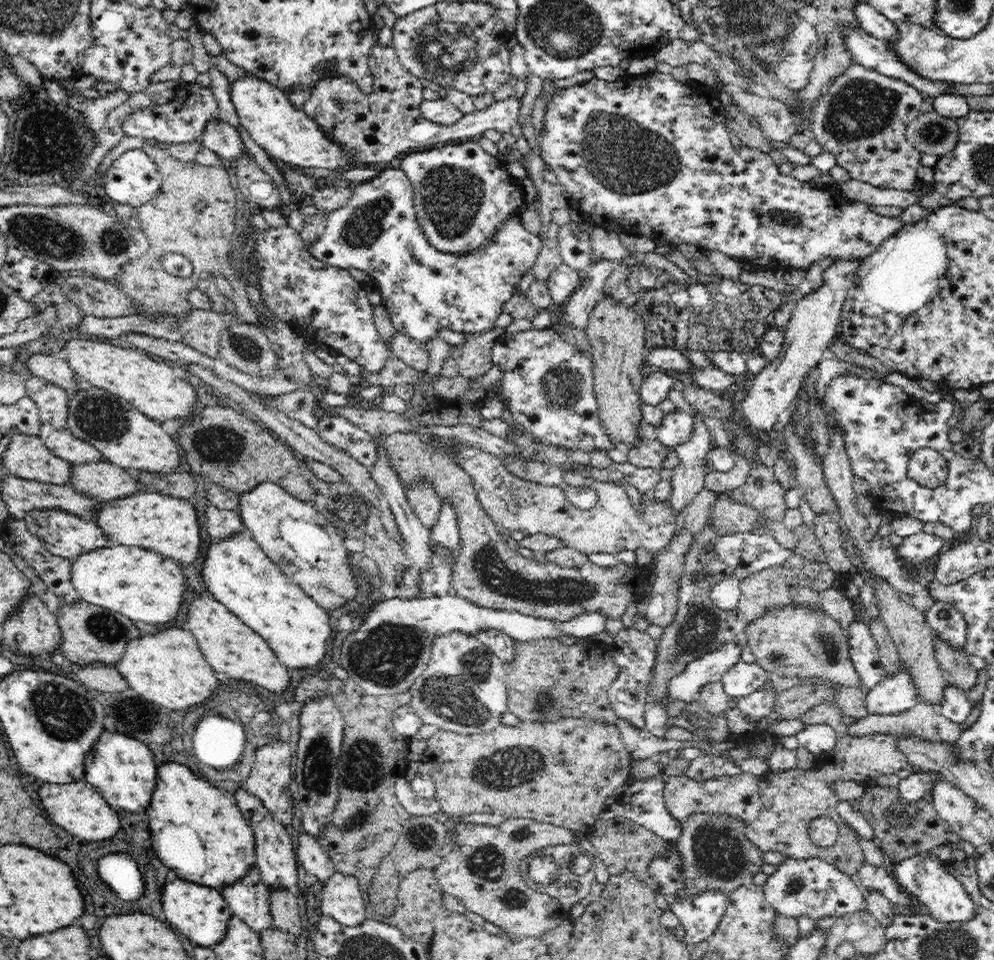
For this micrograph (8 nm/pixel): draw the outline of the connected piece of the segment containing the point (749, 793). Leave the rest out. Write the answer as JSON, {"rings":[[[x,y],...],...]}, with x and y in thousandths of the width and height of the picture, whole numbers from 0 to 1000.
{"rings":[[[747,804],[740,808],[725,808],[716,813],[702,814],[692,808],[669,808],[668,831],[672,844],[685,855],[688,850],[701,843],[715,843],[715,846],[736,846],[746,850],[753,857],[761,852],[766,844],[764,815],[766,809]]]}

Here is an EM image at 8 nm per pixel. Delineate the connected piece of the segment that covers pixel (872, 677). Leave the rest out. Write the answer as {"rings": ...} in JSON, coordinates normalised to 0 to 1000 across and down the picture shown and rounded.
{"rings":[[[861,649],[853,652],[853,668],[857,690],[873,720],[891,706],[884,685],[883,671],[879,668],[874,652]]]}

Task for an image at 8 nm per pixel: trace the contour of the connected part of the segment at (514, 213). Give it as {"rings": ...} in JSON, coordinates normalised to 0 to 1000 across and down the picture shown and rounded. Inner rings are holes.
{"rings":[[[454,148],[444,154],[420,156],[404,167],[402,176],[406,177],[414,191],[419,229],[427,247],[440,261],[461,271],[490,261],[495,249],[511,232],[521,228],[530,213],[525,186],[517,184],[500,163],[486,156],[482,148]]]}

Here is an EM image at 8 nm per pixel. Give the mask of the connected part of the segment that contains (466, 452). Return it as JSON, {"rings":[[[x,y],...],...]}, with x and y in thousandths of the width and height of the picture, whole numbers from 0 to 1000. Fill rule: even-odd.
{"rings":[[[471,466],[464,469],[463,483],[473,495],[477,508],[495,542],[508,550],[523,551],[529,556],[551,555],[562,558],[569,570],[579,572],[587,579],[612,575],[619,577],[626,571],[637,574],[642,570],[650,571],[656,576],[674,567],[679,555],[678,536],[666,524],[654,524],[653,516],[647,518],[646,535],[641,535],[634,526],[628,507],[616,503],[604,503],[581,493],[566,493],[571,505],[592,507],[600,514],[600,523],[594,529],[584,529],[575,525],[568,516],[568,510],[539,504],[517,496],[509,482],[500,475],[486,469]]]}

